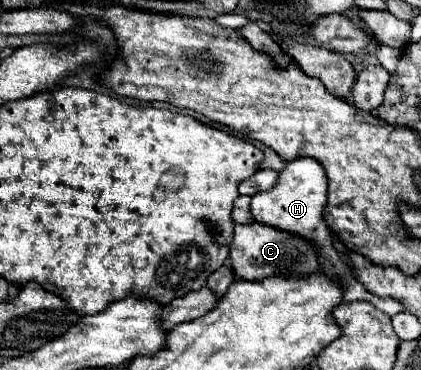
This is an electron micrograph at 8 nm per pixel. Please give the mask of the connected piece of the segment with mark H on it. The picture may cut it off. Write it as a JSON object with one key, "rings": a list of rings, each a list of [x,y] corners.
{"rings":[[[297,158],[297,160],[285,164],[283,172],[279,174],[279,178],[275,182],[275,188],[271,188],[267,192],[259,192],[251,198],[251,214],[261,224],[291,232],[295,236],[303,236],[307,242],[311,242],[319,250],[317,256],[319,256],[321,264],[325,266],[323,270],[329,270],[333,276],[337,276],[337,280],[341,284],[345,284],[345,300],[347,302],[367,300],[389,316],[395,316],[395,314],[403,312],[401,302],[397,302],[393,298],[377,298],[377,296],[369,294],[363,288],[363,284],[351,276],[349,268],[341,262],[339,254],[335,252],[335,248],[331,244],[331,234],[329,234],[329,228],[323,220],[325,204],[327,204],[327,176],[323,172],[323,166],[319,166],[313,158]]]}

